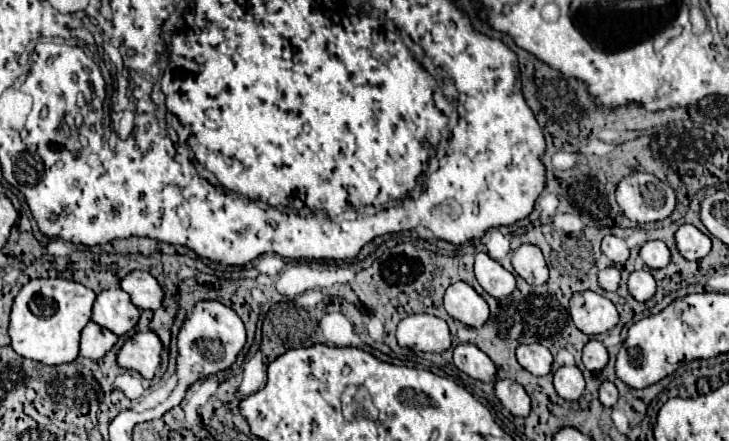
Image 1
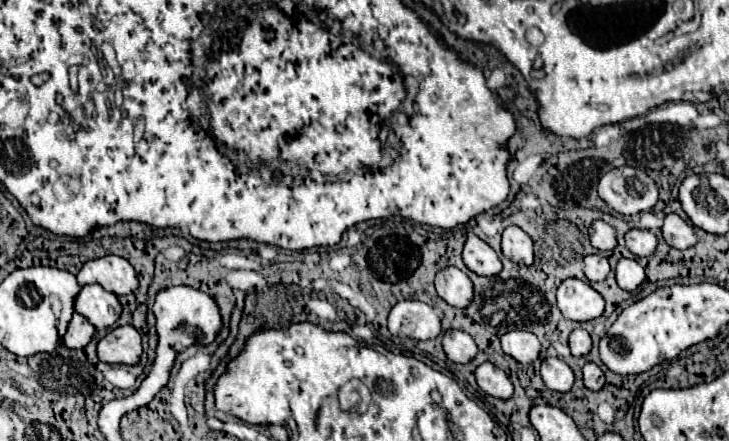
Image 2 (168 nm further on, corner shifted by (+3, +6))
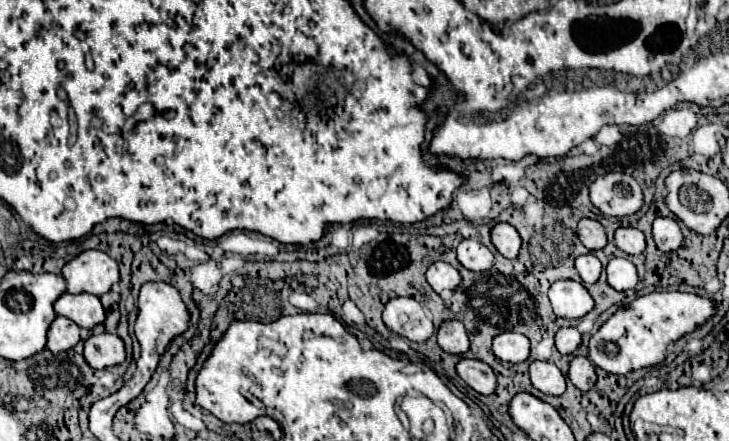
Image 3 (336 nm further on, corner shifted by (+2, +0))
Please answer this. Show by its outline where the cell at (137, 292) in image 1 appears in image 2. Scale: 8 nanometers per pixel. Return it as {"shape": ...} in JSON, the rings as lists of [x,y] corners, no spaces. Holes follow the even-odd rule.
{"shape":[[[103,256],[93,262],[85,262],[81,272],[77,274],[77,282],[85,284],[101,284],[105,290],[115,294],[133,294],[139,288],[139,278],[135,268],[119,256]]]}

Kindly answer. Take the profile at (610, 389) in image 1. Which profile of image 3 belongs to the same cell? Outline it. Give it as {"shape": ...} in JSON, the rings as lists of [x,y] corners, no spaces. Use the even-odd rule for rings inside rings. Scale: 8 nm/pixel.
{"shape":[[[584,356],[572,358],[570,368],[568,368],[568,378],[578,390],[582,390],[582,392],[590,390],[596,384],[596,372],[594,372],[592,362]]]}

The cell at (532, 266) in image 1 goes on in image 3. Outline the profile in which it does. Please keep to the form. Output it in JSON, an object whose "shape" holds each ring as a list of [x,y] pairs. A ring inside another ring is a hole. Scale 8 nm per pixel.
{"shape":[[[498,222],[492,230],[490,230],[490,240],[494,244],[494,248],[506,256],[506,258],[516,258],[518,250],[520,250],[520,236],[516,232],[514,226],[510,226],[508,222]]]}

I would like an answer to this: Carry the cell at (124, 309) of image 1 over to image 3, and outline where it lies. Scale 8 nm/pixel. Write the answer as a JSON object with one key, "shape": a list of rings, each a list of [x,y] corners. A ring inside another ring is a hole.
{"shape":[[[64,292],[54,302],[54,310],[58,316],[66,316],[76,322],[80,328],[92,330],[96,324],[106,320],[104,308],[98,296],[92,294],[68,294]]]}

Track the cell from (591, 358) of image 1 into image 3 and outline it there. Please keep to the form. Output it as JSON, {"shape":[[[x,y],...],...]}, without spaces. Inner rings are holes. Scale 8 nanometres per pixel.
{"shape":[[[560,328],[556,332],[556,348],[560,354],[572,354],[582,342],[582,336],[576,328]]]}

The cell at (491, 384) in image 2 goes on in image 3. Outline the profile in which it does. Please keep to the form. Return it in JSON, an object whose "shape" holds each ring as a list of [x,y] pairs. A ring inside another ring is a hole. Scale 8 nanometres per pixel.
{"shape":[[[462,358],[456,364],[458,376],[478,394],[492,394],[496,390],[496,376],[488,364],[474,358]]]}

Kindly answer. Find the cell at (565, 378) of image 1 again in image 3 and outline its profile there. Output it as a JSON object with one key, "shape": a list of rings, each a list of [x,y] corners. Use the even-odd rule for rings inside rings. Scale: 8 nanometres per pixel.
{"shape":[[[540,360],[530,362],[530,382],[536,390],[544,394],[560,396],[566,390],[566,380],[552,362],[540,362]]]}

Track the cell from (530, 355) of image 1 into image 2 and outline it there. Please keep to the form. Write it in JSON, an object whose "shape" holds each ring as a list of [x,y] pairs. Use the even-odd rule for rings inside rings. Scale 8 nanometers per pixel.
{"shape":[[[523,330],[507,332],[501,338],[501,346],[505,354],[513,356],[521,364],[535,362],[541,352],[541,342],[537,340],[537,336],[533,336],[531,332],[523,332]]]}

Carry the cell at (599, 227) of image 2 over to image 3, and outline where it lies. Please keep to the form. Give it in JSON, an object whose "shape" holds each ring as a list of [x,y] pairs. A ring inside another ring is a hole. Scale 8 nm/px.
{"shape":[[[582,218],[578,222],[578,230],[576,230],[580,242],[588,248],[588,250],[600,250],[606,246],[606,232],[604,226],[598,220],[592,218]]]}

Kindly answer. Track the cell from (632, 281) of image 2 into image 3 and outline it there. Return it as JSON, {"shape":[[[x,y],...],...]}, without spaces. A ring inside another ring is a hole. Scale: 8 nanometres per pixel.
{"shape":[[[612,258],[606,266],[608,284],[614,290],[630,290],[638,284],[636,266],[628,258]]]}

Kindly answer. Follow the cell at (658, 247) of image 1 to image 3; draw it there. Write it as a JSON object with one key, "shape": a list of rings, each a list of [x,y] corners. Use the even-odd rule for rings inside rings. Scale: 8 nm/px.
{"shape":[[[618,228],[614,232],[614,244],[626,254],[640,254],[646,248],[644,234],[636,228]]]}

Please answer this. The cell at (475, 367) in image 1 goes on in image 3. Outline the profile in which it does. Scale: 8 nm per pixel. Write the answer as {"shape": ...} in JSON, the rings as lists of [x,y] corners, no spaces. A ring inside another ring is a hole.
{"shape":[[[458,320],[442,322],[438,328],[438,346],[448,354],[458,354],[458,356],[468,352],[470,342],[468,342],[468,334],[462,322]]]}

